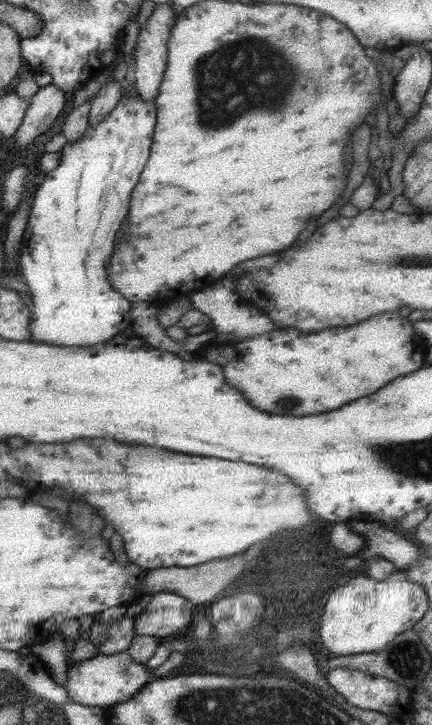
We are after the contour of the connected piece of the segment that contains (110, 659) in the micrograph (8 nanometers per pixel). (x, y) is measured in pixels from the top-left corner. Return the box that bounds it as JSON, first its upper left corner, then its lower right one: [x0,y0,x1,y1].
[65,651,151,709]

